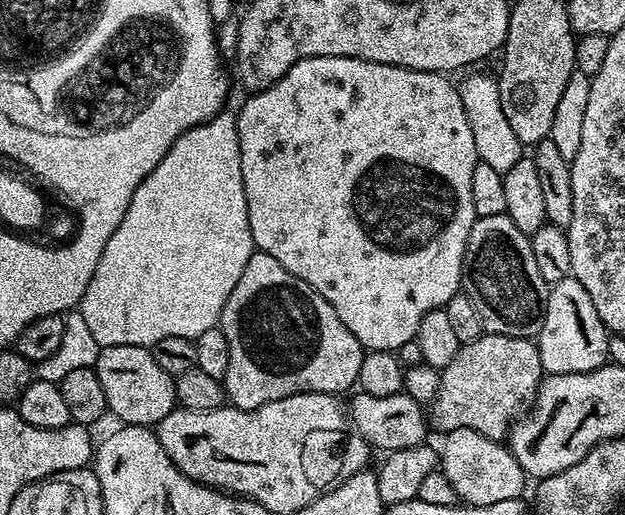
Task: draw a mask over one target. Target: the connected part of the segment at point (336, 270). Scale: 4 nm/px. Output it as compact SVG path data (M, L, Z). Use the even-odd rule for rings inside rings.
M319 56L318 58L299 60L299 64L292 66L278 82L271 84L266 90L250 93L248 95L249 99L242 104L241 110L236 111L239 152L241 153L241 167L243 168L243 188L247 196L247 212L249 213L254 247L260 253L275 256L275 260L279 260L279 264L283 264L283 268L287 268L287 272L291 272L295 276L299 276L299 280L311 284L311 288L315 288L315 292L319 292L319 296L323 296L323 300L327 300L327 304L331 304L335 308L335 316L339 316L339 320L343 320L343 324L347 324L349 331L361 341L362 347L366 351L387 350L397 352L400 351L400 346L405 346L408 342L410 345L417 337L417 329L423 320L423 316L427 316L427 312L432 310L442 309L447 304L447 300L451 300L451 296L455 296L461 290L461 273L463 272L463 256L467 248L467 236L471 236L471 228L477 223L478 219L475 212L475 203L471 200L471 172L478 162L478 156L474 137L471 136L471 127L467 122L467 114L464 112L461 91L456 85L452 86L447 79L448 77L445 74L432 74L426 70L408 70L402 66L379 64L378 62L368 62L358 58L344 58L343 56Z

